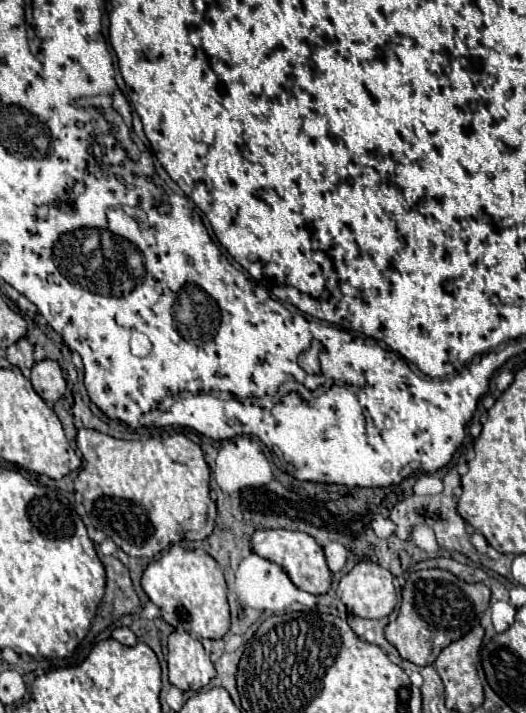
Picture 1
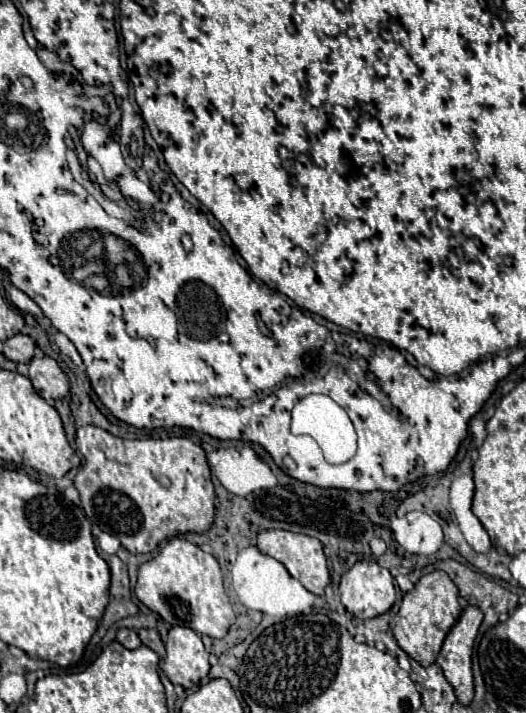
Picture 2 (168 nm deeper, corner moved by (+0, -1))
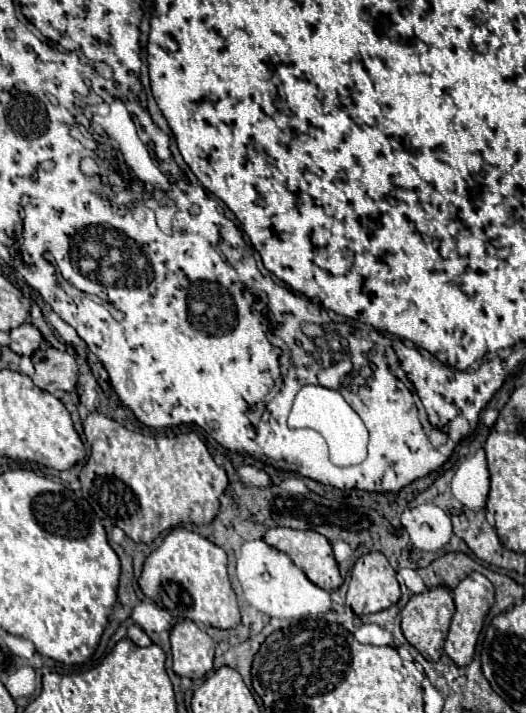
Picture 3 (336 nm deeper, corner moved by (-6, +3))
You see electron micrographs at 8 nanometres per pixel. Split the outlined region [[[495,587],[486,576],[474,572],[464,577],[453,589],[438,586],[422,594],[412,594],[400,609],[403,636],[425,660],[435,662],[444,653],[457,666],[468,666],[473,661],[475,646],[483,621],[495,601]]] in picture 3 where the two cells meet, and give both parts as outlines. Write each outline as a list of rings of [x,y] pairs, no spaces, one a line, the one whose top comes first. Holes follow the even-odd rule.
[[[474,572],[464,577],[464,580],[452,589],[451,594],[456,612],[452,616],[447,639],[445,639],[444,654],[447,654],[448,658],[453,660],[457,666],[468,666],[473,661],[477,638],[483,628],[485,616],[490,612],[491,605],[494,604],[495,587],[486,576],[480,572]]]
[[[438,586],[438,588],[427,589],[422,594],[412,594],[407,604],[400,609],[403,636],[429,662],[439,660],[444,653],[445,639],[447,639],[452,616],[456,612],[451,592],[452,589]]]

